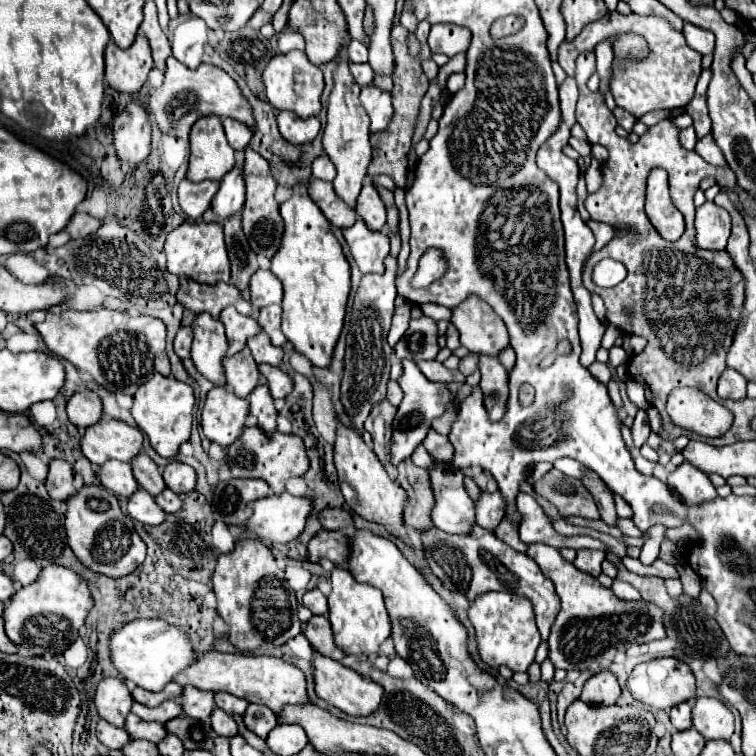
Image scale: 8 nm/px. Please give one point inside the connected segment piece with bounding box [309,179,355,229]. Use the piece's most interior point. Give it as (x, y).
(338, 214)

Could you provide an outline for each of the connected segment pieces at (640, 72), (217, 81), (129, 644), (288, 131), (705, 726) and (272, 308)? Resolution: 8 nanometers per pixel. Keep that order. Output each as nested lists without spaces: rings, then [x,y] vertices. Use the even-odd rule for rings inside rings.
[[[611,11],[605,17],[589,23],[583,27],[583,31],[571,41],[563,41],[559,47],[559,65],[563,71],[573,77],[575,75],[575,59],[581,53],[595,51],[595,45],[601,41],[611,41],[611,45],[619,39],[623,33],[635,33],[645,37],[649,45],[649,55],[641,61],[625,61],[623,71],[613,75],[611,81],[611,93],[615,97],[615,103],[633,115],[641,117],[645,111],[655,111],[655,109],[673,109],[673,107],[685,107],[693,95],[695,95],[695,85],[701,73],[701,55],[693,51],[687,43],[681,31],[673,29],[673,25],[659,15],[637,15],[629,13],[623,15],[619,11]],[[645,107],[645,109],[637,109]]]
[[[169,57],[167,59],[167,71],[165,71],[165,81],[161,87],[151,89],[149,93],[149,103],[147,103],[149,115],[165,135],[175,135],[179,139],[189,137],[191,125],[205,115],[217,115],[217,117],[231,117],[237,119],[249,127],[255,125],[251,107],[243,99],[237,83],[219,67],[201,63],[195,71],[187,69],[181,65],[177,59]]]
[[[135,619],[113,631],[109,637],[109,653],[113,667],[127,681],[149,691],[161,691],[175,673],[195,659],[195,651],[191,649],[187,635],[179,627],[167,625],[163,619]]]
[[[279,111],[277,115],[277,123],[279,123],[279,131],[281,135],[293,143],[293,145],[303,145],[309,143],[317,137],[321,125],[317,117],[309,117],[309,119],[301,119],[289,111]]]
[[[697,697],[693,707],[693,727],[705,739],[731,739],[733,713],[719,699]]]
[[[267,305],[259,311],[257,317],[261,329],[271,337],[273,345],[285,345],[285,335],[281,333],[281,305]]]

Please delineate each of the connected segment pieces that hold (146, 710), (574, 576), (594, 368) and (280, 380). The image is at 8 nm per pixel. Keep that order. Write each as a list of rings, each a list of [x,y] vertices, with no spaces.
[[[165,701],[161,703],[159,707],[145,707],[141,703],[133,703],[131,707],[131,713],[135,713],[137,717],[141,717],[143,721],[159,721],[159,723],[165,723],[177,715],[181,715],[181,705],[177,701]]]
[[[533,543],[527,555],[539,563],[545,577],[549,577],[561,599],[561,611],[551,627],[549,635],[549,659],[555,669],[589,669],[593,661],[613,661],[615,653],[631,643],[647,643],[651,639],[665,637],[663,615],[665,611],[655,603],[621,601],[611,589],[599,585],[599,581],[583,571],[577,571],[573,563],[565,561],[555,547]]]
[[[595,361],[595,363],[589,367],[589,371],[591,371],[591,375],[593,375],[593,377],[597,377],[603,385],[607,385],[607,383],[611,381],[611,373],[609,373],[609,369],[607,369],[607,365],[605,365],[605,363]]]
[[[259,365],[259,371],[265,375],[273,399],[287,397],[291,393],[293,381],[291,381],[291,377],[285,371],[281,371],[279,367],[273,367],[273,365]]]

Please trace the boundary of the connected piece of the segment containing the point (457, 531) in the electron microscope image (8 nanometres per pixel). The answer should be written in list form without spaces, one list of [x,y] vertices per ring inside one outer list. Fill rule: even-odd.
[[[437,467],[437,471],[429,475],[437,495],[437,505],[433,509],[435,527],[453,535],[469,535],[475,525],[475,503],[463,487],[463,473]]]

